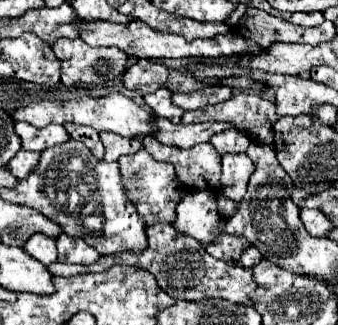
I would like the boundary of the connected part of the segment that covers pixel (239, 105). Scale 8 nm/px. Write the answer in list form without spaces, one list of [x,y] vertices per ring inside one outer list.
[[[234,93],[228,101],[218,105],[206,105],[202,109],[184,111],[182,123],[198,121],[230,121],[244,133],[250,133],[262,143],[272,143],[272,127],[278,121],[276,105],[260,95]]]

